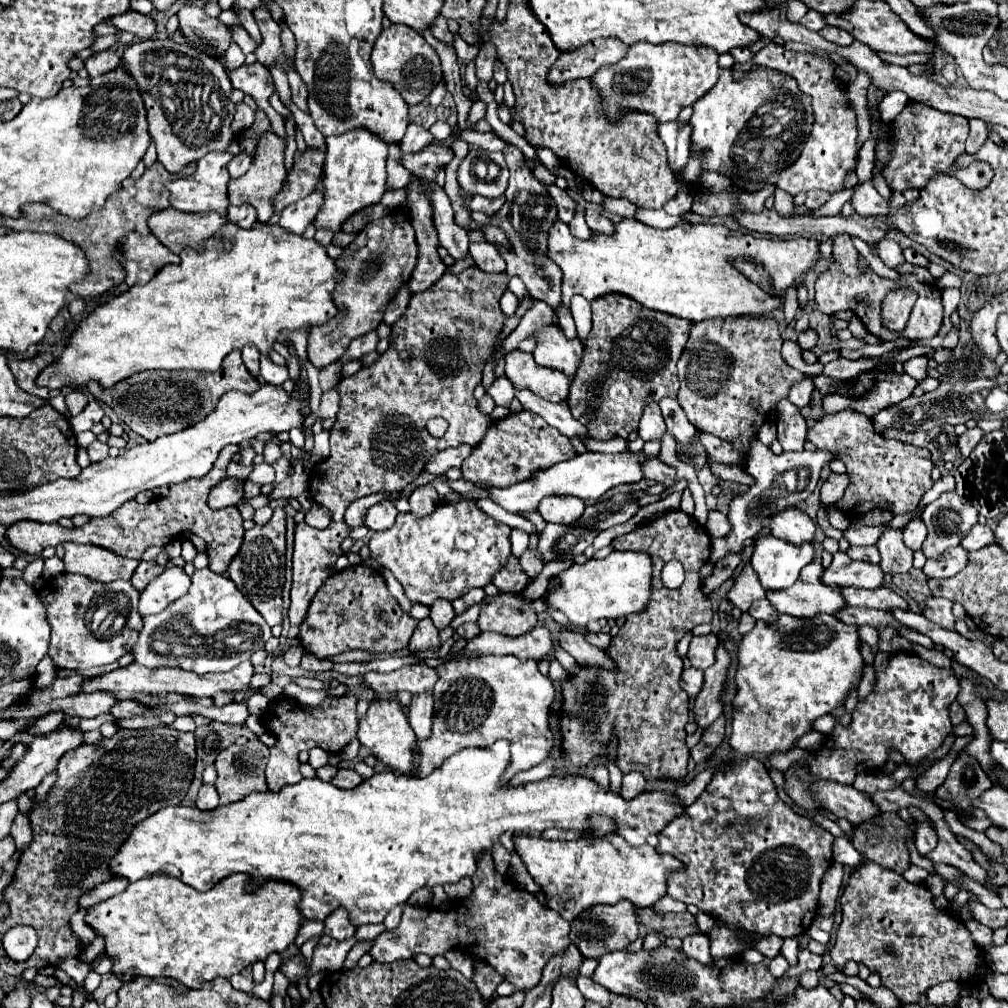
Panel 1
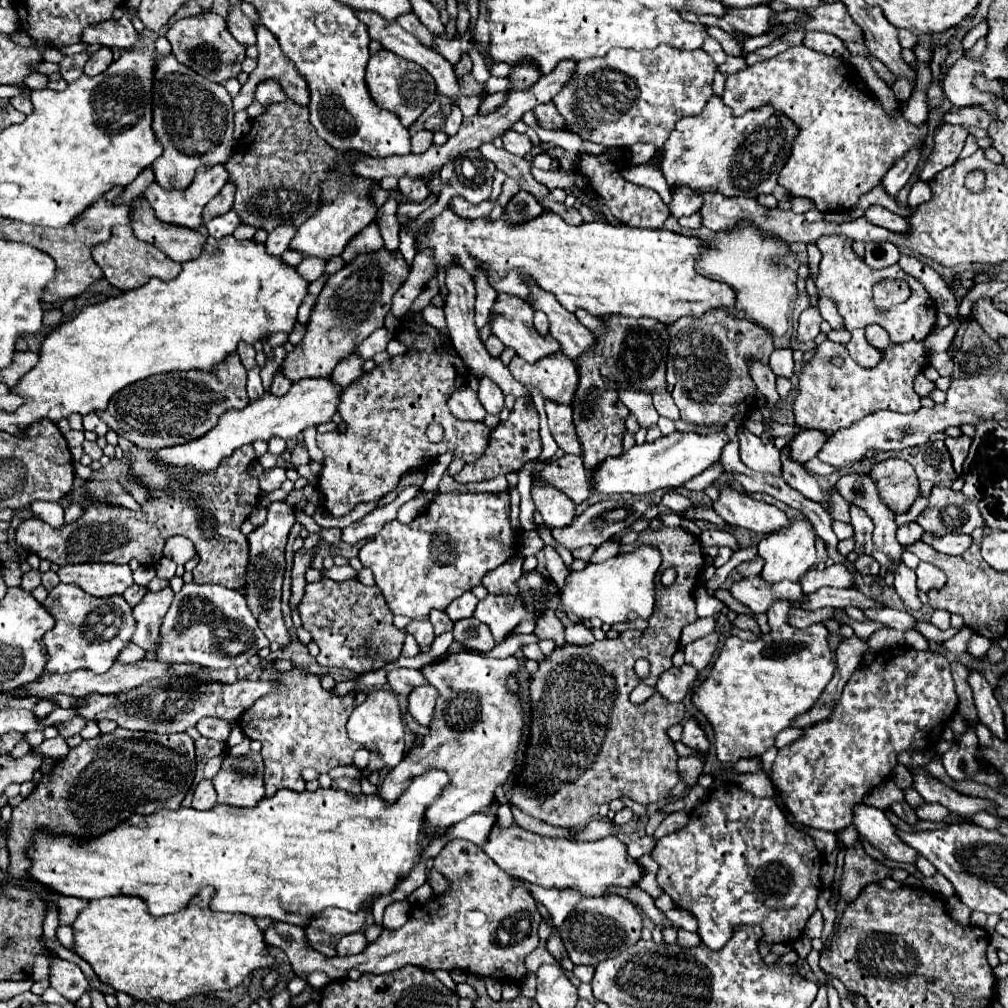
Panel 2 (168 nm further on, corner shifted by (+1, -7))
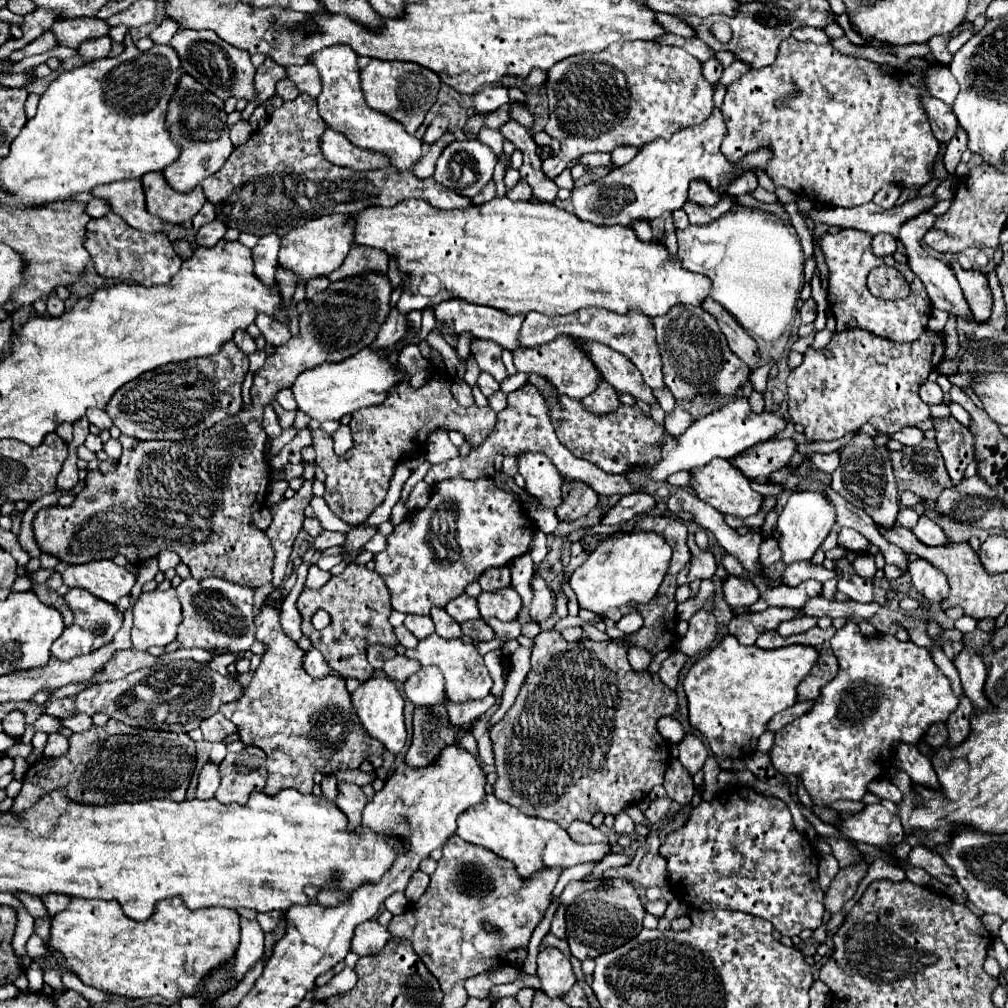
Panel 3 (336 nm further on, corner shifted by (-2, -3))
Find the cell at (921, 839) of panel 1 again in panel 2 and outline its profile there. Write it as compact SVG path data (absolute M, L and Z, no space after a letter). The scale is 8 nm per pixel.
M894 802L894 804L890 804L890 810L892 810L898 818L902 818L904 822L908 822L908 824L916 824L916 822L918 822L914 808L912 808L910 804L906 804L906 802Z

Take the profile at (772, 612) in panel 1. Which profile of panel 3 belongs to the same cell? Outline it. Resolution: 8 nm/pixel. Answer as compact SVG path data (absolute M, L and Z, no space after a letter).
M767 608L765 612L757 612L757 614L741 614L741 616L733 616L733 620L729 622L729 634L733 634L741 644L755 644L757 636L767 632L767 630L775 630L781 622L785 620L793 620L799 616L799 610L793 608Z

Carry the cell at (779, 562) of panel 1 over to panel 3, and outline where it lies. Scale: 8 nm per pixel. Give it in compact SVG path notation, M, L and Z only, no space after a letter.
M809 490L809 492L791 494L789 502L785 504L785 508L783 508L783 512L779 514L779 520L777 520L777 530L779 530L777 542L779 542L779 548L781 548L781 562L787 566L787 564L793 564L793 562L811 560L815 550L821 546L821 542L831 532L833 524L835 524L835 510L821 492Z

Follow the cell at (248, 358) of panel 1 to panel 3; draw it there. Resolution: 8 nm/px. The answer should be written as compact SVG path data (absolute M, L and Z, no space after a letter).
M241 330L241 332L237 332L237 336L233 336L233 342L245 352L245 354L253 354L255 350L257 350L257 346L255 346L255 340L245 332L245 330Z

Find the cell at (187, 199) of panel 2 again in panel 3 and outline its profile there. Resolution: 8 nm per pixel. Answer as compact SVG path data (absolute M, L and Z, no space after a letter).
M147 172L141 180L147 198L147 210L171 224L183 224L191 220L207 200L201 186L185 194L173 190L161 172Z

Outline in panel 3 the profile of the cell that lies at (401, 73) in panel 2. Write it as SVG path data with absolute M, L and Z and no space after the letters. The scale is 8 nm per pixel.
M375 58L361 72L361 88L363 88L367 104L373 110L395 116L395 120L399 120L409 134L415 134L415 130L421 126L425 114L429 112L429 108L433 106L437 98L439 86L441 86L441 78L437 76L437 72L413 62L403 62L403 60Z

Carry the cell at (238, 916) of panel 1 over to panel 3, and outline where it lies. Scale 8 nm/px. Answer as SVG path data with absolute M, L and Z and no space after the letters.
M179 896L161 900L157 912L145 922L127 918L117 900L71 898L69 908L51 920L49 948L61 952L85 984L105 994L161 996L179 1002L179 998L197 994L203 978L235 958L239 924L241 916L235 910L189 910Z

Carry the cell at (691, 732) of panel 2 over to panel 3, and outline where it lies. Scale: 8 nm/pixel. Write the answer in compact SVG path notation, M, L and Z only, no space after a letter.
M689 734L689 736L685 736L685 738L681 740L681 744L679 744L679 762L681 762L691 774L695 774L697 770L701 770L703 762L707 760L707 756L709 756L709 750L707 750L707 746L701 742L701 738Z

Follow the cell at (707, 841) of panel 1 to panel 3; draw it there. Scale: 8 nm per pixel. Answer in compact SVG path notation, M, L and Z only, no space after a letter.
M733 788L719 792L713 800L691 810L683 828L667 834L659 854L667 860L671 892L677 900L695 910L741 910L769 920L783 936L797 936L805 928L819 928L823 920L825 892L817 884L819 854L813 844L795 828L789 828L789 808L775 796L765 796L753 788Z

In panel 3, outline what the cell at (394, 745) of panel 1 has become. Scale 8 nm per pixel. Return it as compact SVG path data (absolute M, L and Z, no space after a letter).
M387 676L369 678L351 694L351 700L353 700L353 708L355 708L363 728L367 730L367 734L371 738L379 740L391 754L399 754L401 748L405 746L407 730L405 730L405 722L403 722L403 696L397 690L397 686Z

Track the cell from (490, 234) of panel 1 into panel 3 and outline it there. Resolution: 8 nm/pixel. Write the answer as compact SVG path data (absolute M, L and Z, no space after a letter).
M493 198L491 202L485 202L481 206L473 206L473 208L467 208L467 210L441 210L441 208L431 206L427 200L403 200L401 204L391 206L391 208L383 208L383 206L365 208L365 212L355 214L355 244L381 248L389 256L397 256L401 274L407 274L407 276L403 276L405 286L403 286L401 300L395 306L401 314L407 314L411 310L423 310L425 306L439 304L443 300L451 300L451 298L461 298L463 300L465 298L465 300L469 300L473 304L495 306L495 308L501 308L503 312L511 312L511 314L527 314L527 312L535 310L535 312L541 312L545 316L557 316L557 314L571 314L571 312L577 312L581 308L593 308L595 306L595 308L605 308L605 310L617 312L617 314L627 314L629 310L639 310L645 316L655 318L655 316L665 316L677 304L701 306L703 300L711 292L711 280L701 276L701 274L685 270L681 266L679 258L671 260L665 242L661 242L661 240L643 242L643 240L637 238L635 230L629 228L629 226L597 226L597 224L579 220L575 214L571 214L571 212L567 212L563 208L557 208L555 204L547 204L547 202L529 202L529 200L511 202L509 198Z

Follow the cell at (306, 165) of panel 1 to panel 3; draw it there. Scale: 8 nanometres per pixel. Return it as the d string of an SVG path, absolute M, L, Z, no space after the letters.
M299 94L291 102L283 102L273 110L267 124L253 132L251 138L237 146L229 160L213 176L201 182L207 200L217 208L217 220L225 220L229 228L265 236L269 232L285 236L293 228L333 212L357 214L369 206L393 206L401 200L423 198L437 208L469 208L473 200L451 192L443 184L417 180L413 172L401 172L393 166L355 172L331 164L321 152L321 136L327 130L317 112L317 102Z

